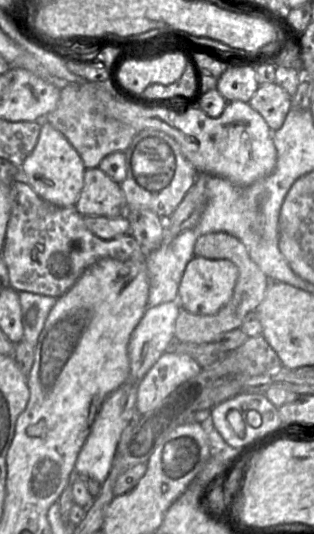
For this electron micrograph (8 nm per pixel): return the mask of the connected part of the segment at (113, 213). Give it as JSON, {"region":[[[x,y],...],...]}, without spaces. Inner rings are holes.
{"region":[[[98,167],[85,170],[84,185],[74,207],[83,216],[118,217],[126,213],[120,184]]]}

